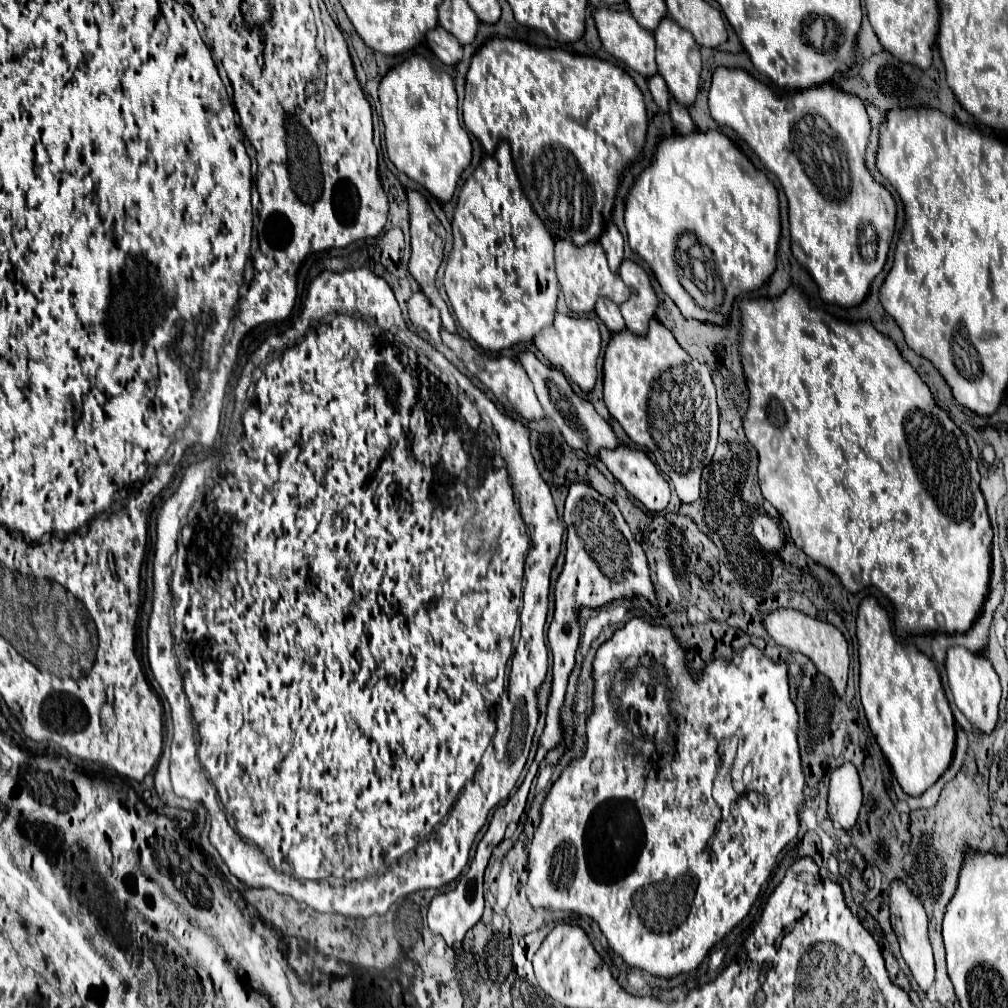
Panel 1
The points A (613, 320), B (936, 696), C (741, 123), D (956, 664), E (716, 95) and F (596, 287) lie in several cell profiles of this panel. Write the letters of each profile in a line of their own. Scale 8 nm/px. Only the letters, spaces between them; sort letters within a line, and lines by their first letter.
A
B
C E
D
F

